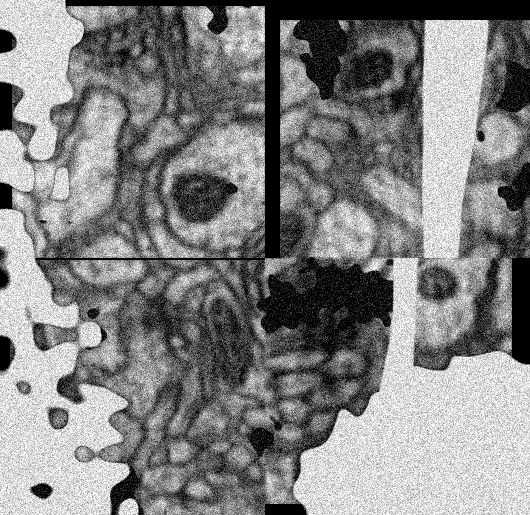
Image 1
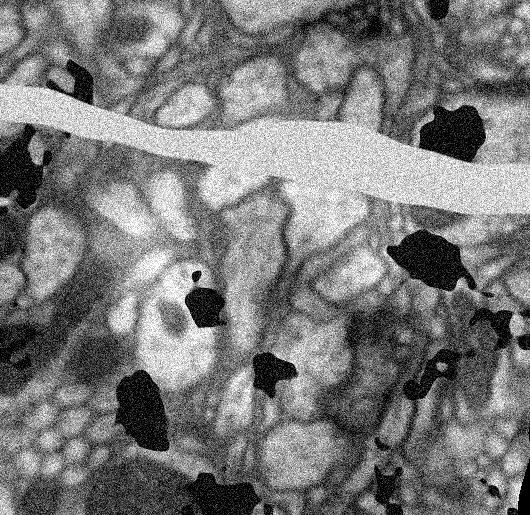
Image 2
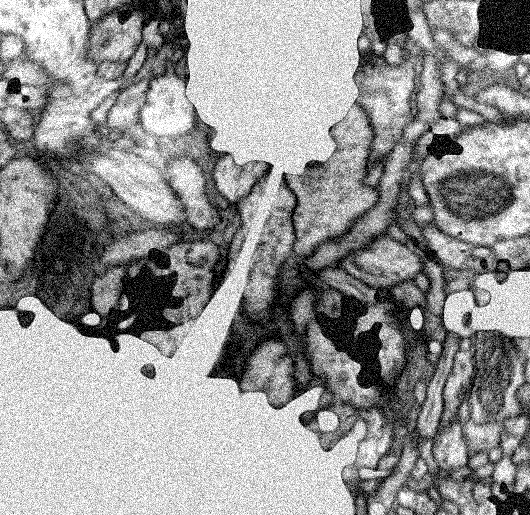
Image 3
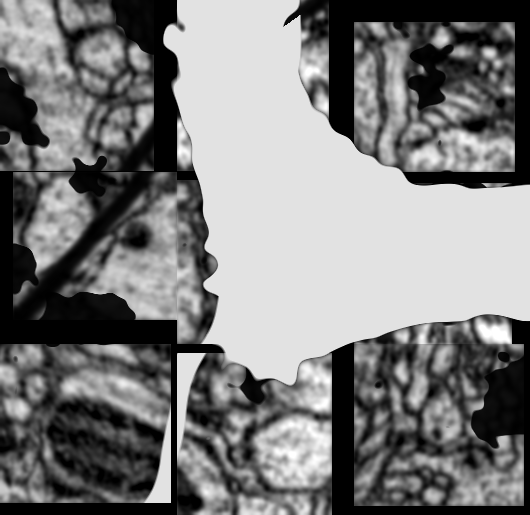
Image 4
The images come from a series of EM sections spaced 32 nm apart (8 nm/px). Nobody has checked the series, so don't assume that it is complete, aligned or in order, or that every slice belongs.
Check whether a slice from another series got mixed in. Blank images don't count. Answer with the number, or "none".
none

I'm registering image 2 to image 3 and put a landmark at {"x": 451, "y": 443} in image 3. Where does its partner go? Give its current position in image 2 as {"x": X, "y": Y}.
{"x": 430, "y": 448}

